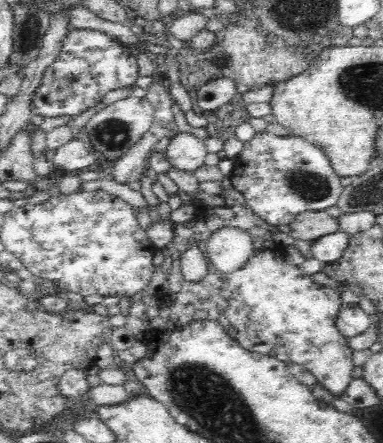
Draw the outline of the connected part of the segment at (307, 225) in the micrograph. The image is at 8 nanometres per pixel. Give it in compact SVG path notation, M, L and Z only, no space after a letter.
M307 211L296 217L290 223L290 228L289 233L294 239L310 242L341 230L338 218L330 216L325 211Z

